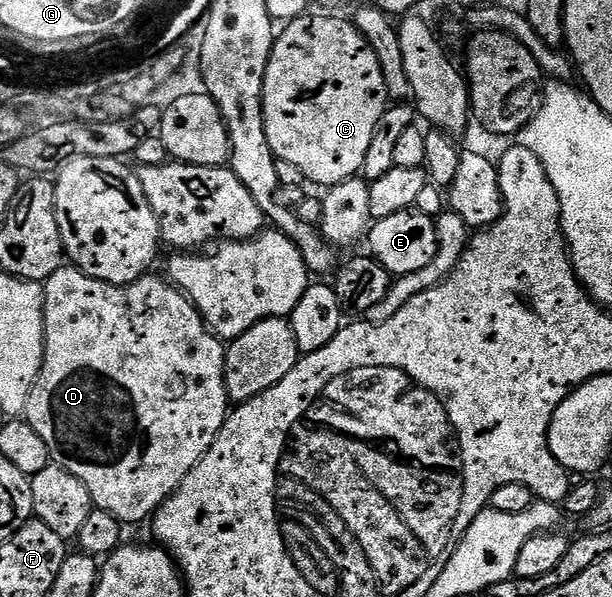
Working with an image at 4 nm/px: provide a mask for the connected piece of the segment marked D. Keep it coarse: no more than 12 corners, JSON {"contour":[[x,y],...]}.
{"contour":[[163,277],[42,283],[23,412],[144,521],[230,413],[225,343]]}

